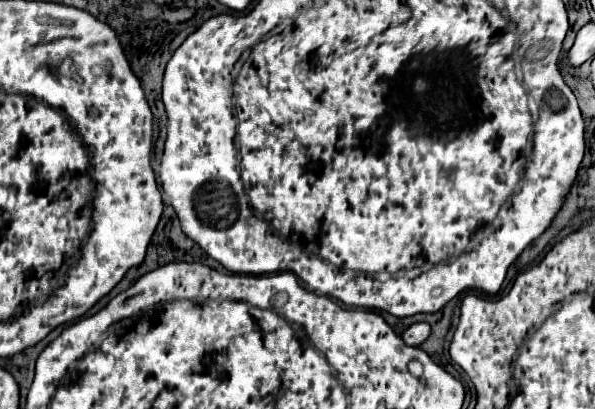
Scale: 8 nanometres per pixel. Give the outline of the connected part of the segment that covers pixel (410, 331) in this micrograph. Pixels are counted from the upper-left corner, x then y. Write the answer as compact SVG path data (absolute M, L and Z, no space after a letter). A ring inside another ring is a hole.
M419 322L419 324L409 326L409 328L401 334L401 338L403 338L403 342L405 342L407 346L421 346L421 344L427 340L427 336L429 336L429 334L431 334L429 324Z

